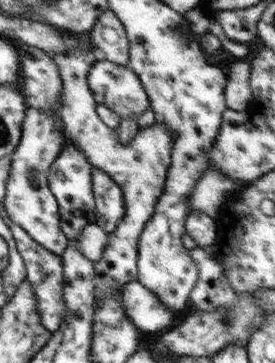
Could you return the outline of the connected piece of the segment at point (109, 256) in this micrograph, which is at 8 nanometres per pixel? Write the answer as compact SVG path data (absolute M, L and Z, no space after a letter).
M80 48L74 53L52 54L50 56L56 58L56 64L58 68L60 68L61 80L64 84L60 101L58 101L58 104L61 104L60 109L58 109L58 114L60 114L62 120L64 120L66 133L84 150L85 156L92 162L93 167L108 174L108 177L110 177L123 192L126 213L124 213L123 219L117 223L116 231L112 231L108 234L108 247L106 247L102 258L100 258L99 261L93 262L98 269L98 271L96 271L97 301L101 301L103 297L109 295L111 291L115 291L117 287L128 285L129 282L137 279L137 261L140 259L140 236L145 232L145 228L152 220L153 214L157 209L157 202L164 195L166 185L168 185L169 168L172 163L173 137L171 136L170 129L168 129L166 125L154 122L145 128L139 128L134 139L130 140L127 144L123 144L118 131L106 125L105 122L99 118L96 111L97 103L88 84L89 69L98 60L95 53L92 50Z

